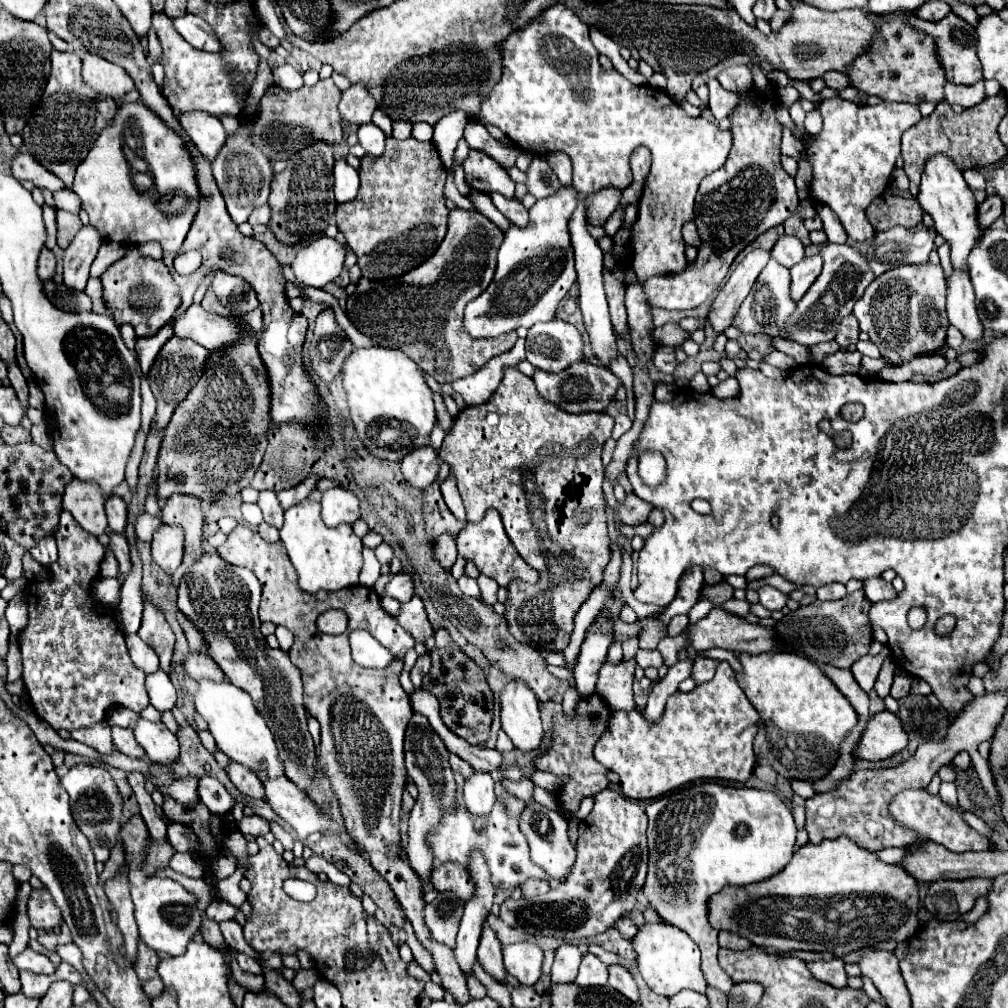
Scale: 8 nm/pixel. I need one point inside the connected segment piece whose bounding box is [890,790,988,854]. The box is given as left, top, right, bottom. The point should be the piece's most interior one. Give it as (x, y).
(928, 815)

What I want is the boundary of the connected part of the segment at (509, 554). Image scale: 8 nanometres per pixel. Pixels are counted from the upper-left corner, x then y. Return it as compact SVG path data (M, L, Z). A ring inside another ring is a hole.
M488 510L486 516L480 520L480 524L472 524L468 522L466 528L458 534L456 538L456 544L458 544L458 552L466 558L466 560L472 560L476 564L476 568L498 582L498 586L508 586L510 580L514 578L520 578L524 582L530 582L534 584L538 580L538 572L532 570L522 558L520 554L516 552L514 544L510 542L508 534L504 532L504 526L502 526L502 520L500 520L500 514L496 510Z

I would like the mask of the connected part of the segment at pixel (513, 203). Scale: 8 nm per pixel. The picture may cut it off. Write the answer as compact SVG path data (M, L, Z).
M490 194L494 206L510 220L510 224L516 224L518 228L524 228L524 224L528 224L528 210L522 206L522 202L518 202L516 198L504 198L502 194Z

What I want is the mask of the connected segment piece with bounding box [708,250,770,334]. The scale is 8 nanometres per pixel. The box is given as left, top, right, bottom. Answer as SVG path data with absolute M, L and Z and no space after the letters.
M752 250L746 254L746 258L736 266L728 282L720 288L718 296L710 304L708 310L708 322L710 326L722 334L726 328L732 326L732 320L740 308L740 304L746 300L748 292L752 290L756 278L764 270L764 266L770 260L768 250Z

